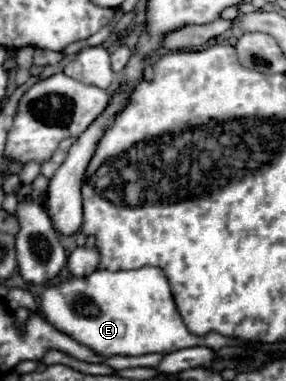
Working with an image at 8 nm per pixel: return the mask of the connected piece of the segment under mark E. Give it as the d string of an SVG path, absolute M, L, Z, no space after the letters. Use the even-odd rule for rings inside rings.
M143 266L143 268L137 268L137 270L119 270L119 272L95 270L93 274L89 274L89 276L85 276L85 278L69 278L67 282L47 286L45 292L43 292L43 296L41 296L41 300L43 300L41 306L43 306L43 312L45 312L47 320L49 320L49 324L53 324L53 326L59 328L61 332L69 334L69 336L75 338L77 342L81 342L81 344L93 348L95 352L99 352L99 354L103 354L103 356L115 356L115 354L119 354L119 356L141 356L141 354L153 354L153 352L155 352L155 354L169 354L169 352L175 352L175 350L181 350L181 348L191 348L191 346L207 346L207 348L219 350L221 346L241 346L245 344L255 346L259 344L259 342L244 342L234 338L219 336L219 334L207 334L207 336L203 336L203 338L193 336L193 334L185 328L185 324L183 324L183 320L181 320L181 316L179 316L179 312L177 312L177 308L175 308L175 302L173 302L173 296L171 296L171 290L169 290L169 282L167 282L165 274L163 274L159 268L153 268L153 266Z

